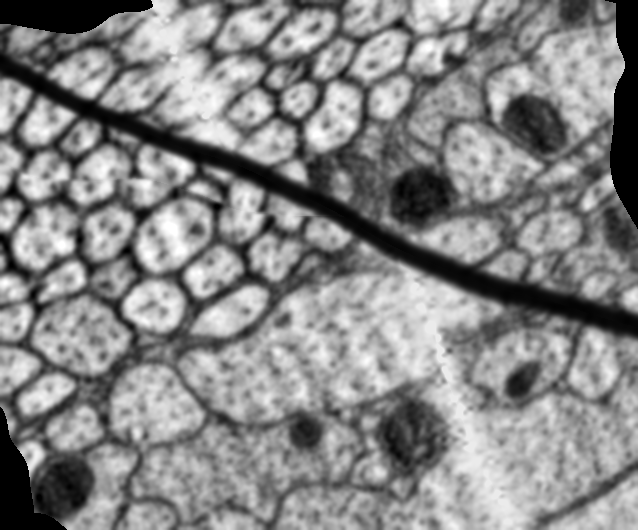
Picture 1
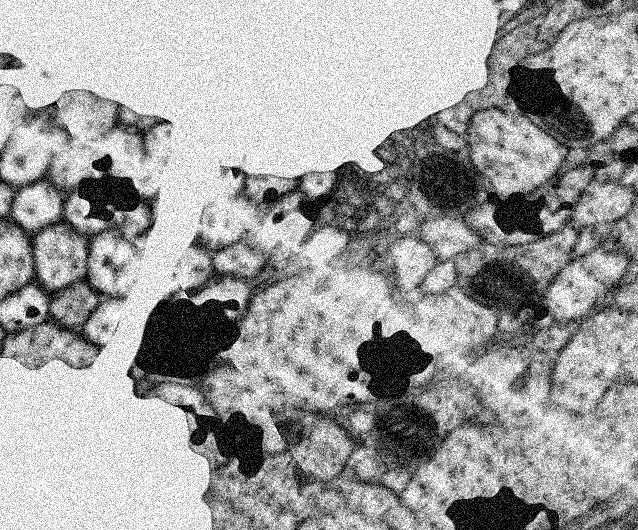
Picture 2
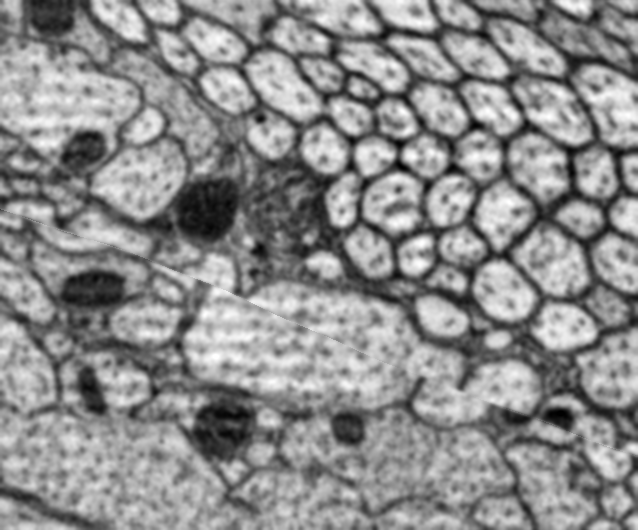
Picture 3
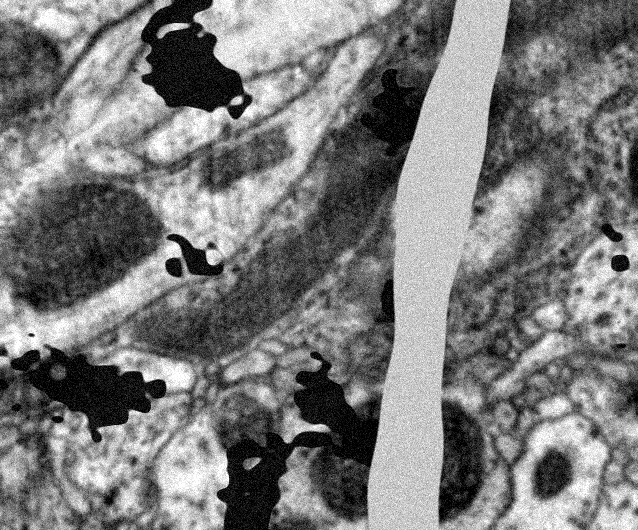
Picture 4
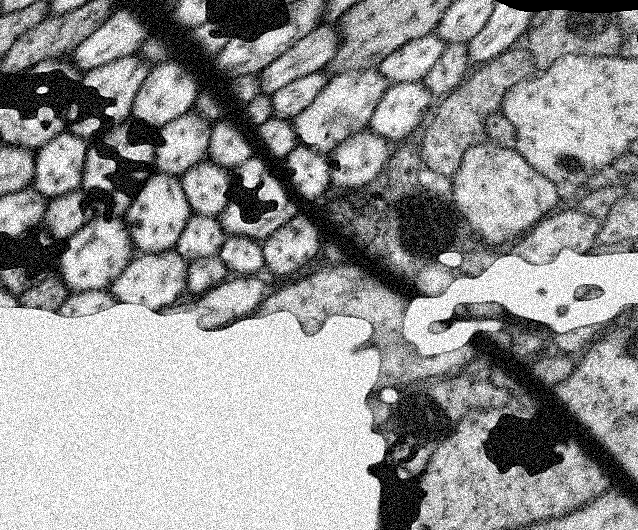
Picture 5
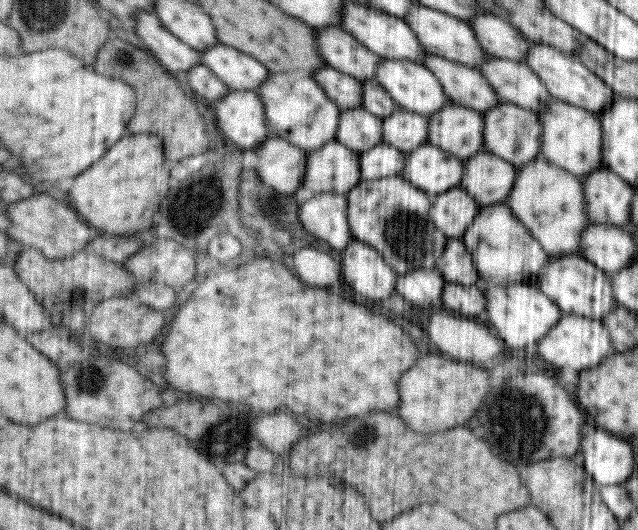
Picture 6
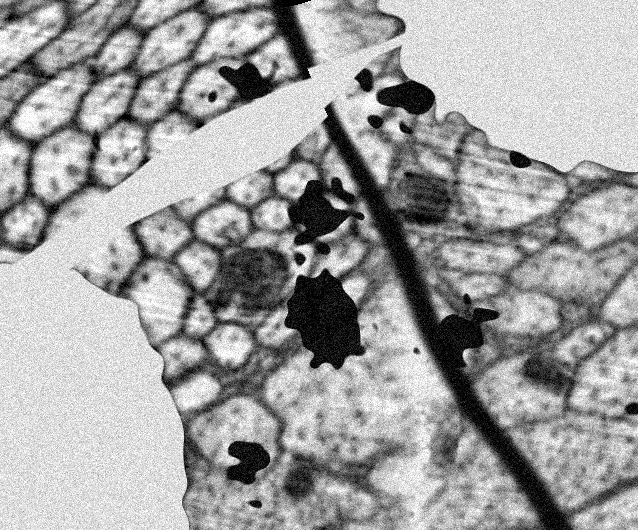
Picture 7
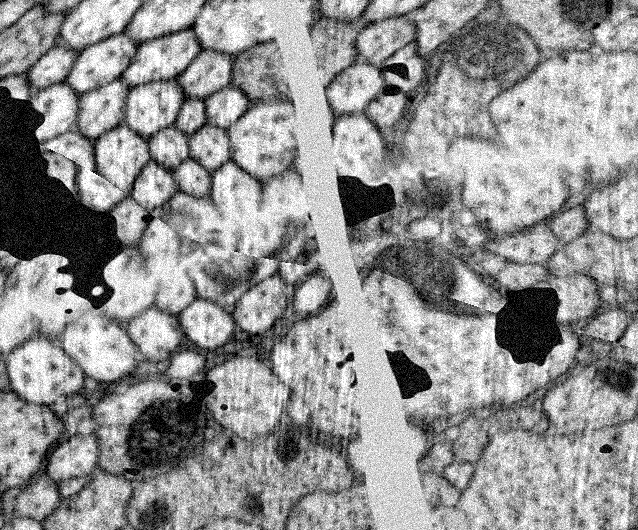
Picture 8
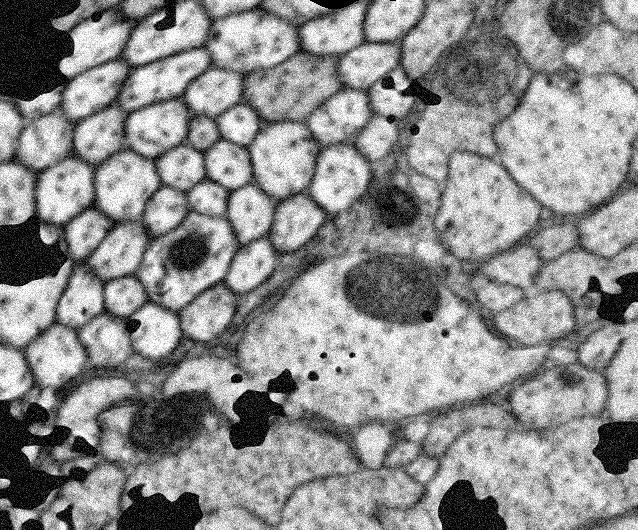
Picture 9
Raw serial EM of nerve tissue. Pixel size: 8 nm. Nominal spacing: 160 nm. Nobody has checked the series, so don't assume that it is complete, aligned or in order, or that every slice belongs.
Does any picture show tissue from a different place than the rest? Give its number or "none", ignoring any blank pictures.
4

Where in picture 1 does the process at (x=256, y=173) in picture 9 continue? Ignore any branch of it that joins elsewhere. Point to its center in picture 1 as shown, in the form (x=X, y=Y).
(x=378, y=56)

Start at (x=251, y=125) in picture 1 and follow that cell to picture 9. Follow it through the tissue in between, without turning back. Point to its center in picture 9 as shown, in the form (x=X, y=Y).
(x=182, y=169)

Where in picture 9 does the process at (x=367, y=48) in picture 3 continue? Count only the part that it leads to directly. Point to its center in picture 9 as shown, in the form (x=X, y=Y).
(x=150, y=132)

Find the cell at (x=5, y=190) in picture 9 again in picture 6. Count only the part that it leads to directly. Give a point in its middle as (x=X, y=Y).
(x=571, y=137)

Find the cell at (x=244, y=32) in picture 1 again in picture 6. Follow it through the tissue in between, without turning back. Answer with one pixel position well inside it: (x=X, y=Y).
(x=463, y=85)

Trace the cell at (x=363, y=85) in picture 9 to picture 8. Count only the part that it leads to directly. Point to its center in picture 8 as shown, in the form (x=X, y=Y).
(x=379, y=40)

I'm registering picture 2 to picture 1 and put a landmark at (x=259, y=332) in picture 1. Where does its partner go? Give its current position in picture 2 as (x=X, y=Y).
(x=240, y=320)

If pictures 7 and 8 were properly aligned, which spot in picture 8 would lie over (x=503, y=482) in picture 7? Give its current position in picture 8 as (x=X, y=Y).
(x=521, y=511)

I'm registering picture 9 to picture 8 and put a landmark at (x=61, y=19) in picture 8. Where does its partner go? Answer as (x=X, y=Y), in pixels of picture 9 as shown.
(x=75, y=29)

